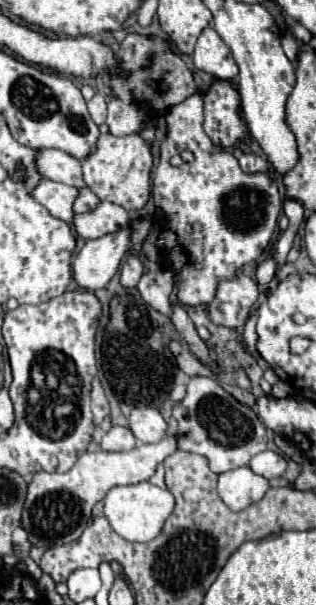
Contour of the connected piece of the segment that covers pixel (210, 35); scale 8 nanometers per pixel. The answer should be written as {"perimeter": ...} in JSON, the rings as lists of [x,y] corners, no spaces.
{"perimeter":[[[207,27],[199,35],[193,51],[193,61],[197,69],[217,79],[235,79],[239,73],[229,47],[221,41],[221,37],[211,27]]]}

